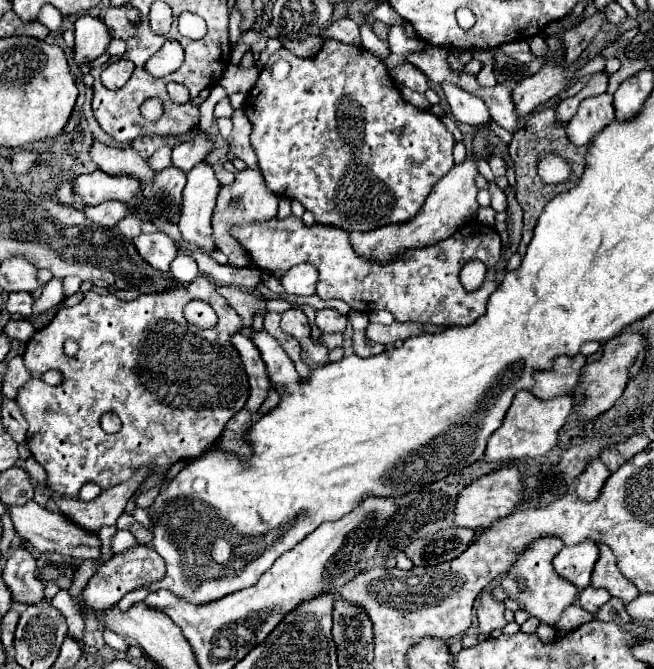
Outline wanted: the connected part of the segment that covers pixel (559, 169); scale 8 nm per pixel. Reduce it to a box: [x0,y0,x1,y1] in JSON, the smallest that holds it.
[538,152,572,184]

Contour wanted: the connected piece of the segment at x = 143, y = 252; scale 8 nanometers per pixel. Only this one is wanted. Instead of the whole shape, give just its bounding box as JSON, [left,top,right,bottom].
[134,232,178,272]

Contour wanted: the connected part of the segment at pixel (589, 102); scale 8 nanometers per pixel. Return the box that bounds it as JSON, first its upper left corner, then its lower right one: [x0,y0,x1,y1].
[568,94,614,146]

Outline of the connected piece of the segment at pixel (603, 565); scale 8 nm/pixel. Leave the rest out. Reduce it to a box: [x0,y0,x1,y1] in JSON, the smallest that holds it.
[592,544,638,604]

